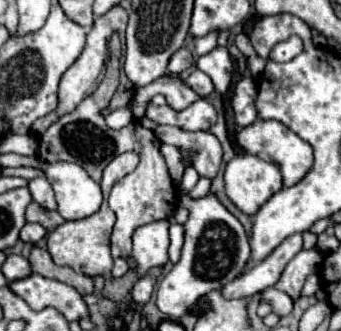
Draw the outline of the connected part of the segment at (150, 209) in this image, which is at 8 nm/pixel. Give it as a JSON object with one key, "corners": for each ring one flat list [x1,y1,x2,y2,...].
{"corners":[[114,33,112,41,110,41,110,59,106,63,106,73,104,79,100,81,98,89,86,97,72,113,62,115,58,121,54,121,46,133,40,137,40,149,38,149,38,157,44,161,70,161,70,163,78,163,80,167,84,167,88,171,88,175,94,181,100,181,102,177,102,169,104,165,110,163,110,157,116,157,120,153,126,151,136,151,140,155,140,163,136,167,136,171,132,171,130,175,126,175,126,179,122,179,118,185,114,185,114,193,110,193,110,209,116,213,116,225,110,237,110,247,112,247,112,257,130,257,132,251,132,233,134,229,152,223,152,221,160,221,160,219,168,219,174,209,176,209,176,185,168,173,166,161,160,153,160,141,156,139,154,131,144,129,138,121,114,131,104,123,102,117,102,109,110,103,116,87,118,87,118,73,120,73,120,41,118,35]]}

